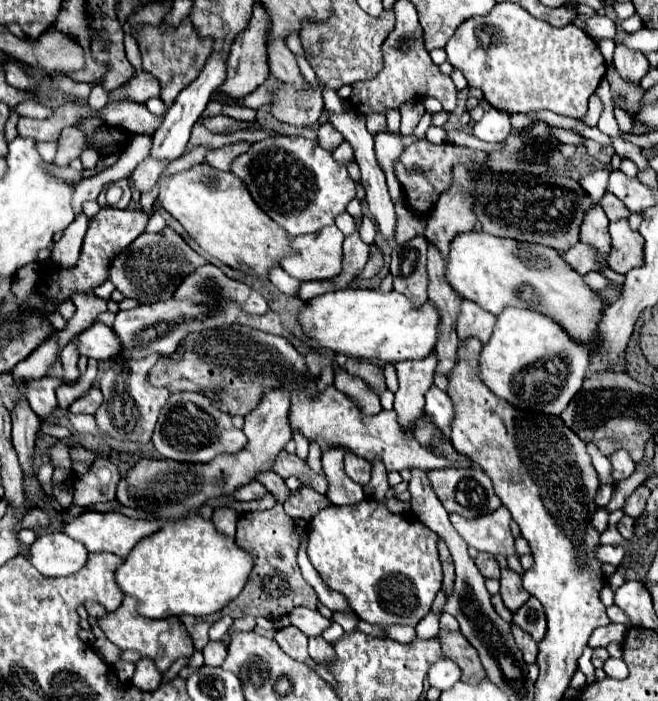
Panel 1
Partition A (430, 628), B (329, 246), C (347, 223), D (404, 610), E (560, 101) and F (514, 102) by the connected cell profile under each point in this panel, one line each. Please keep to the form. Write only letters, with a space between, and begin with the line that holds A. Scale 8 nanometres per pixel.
A
B
C
D
E F

